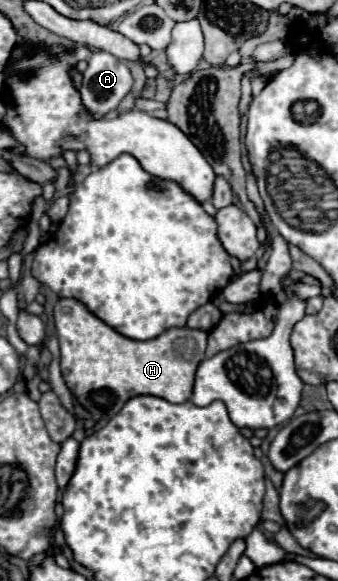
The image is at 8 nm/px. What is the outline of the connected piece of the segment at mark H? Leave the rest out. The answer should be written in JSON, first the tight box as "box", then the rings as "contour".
{"box":[54,299,204,417],"contour":[[[60,299],[56,303],[54,323],[60,339],[62,377],[74,401],[90,413],[98,417],[114,415],[136,395],[154,395],[170,403],[184,403],[190,399],[196,367],[204,359],[204,331],[182,327],[168,329],[150,341],[134,341],[116,333],[76,299]]]}

